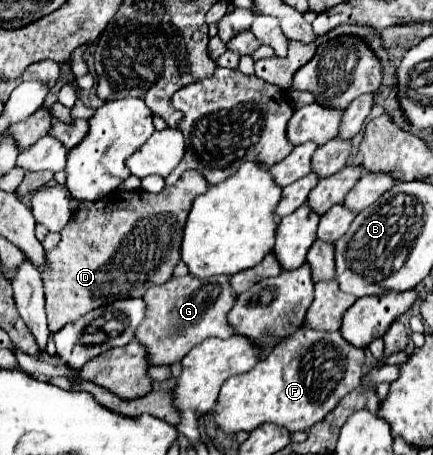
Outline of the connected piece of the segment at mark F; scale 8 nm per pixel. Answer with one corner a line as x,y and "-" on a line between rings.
302,329
296,331
288,341
282,341
266,361
256,363
250,371
230,377
220,393
218,393
218,405
214,409
214,421
216,427
228,435
246,431
264,425
264,423
276,423
280,427
286,427
288,431
306,431
314,423
322,421
326,413
330,413
338,401
350,393
354,387
358,387
362,379
362,363
364,363
364,349
358,349
342,339
340,331
334,333
320,333
314,329

